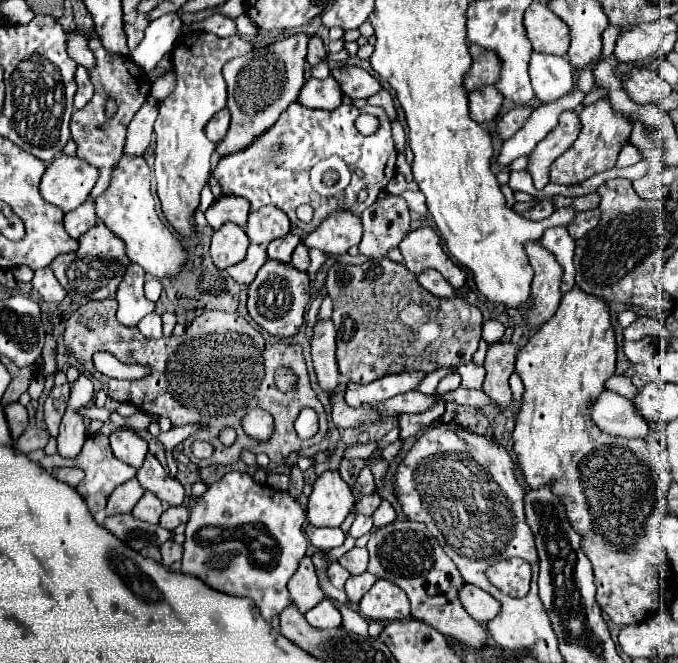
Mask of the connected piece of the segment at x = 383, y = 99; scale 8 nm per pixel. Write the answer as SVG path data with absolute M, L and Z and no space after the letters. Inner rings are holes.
M379 90L377 94L369 96L369 98L367 98L367 104L371 104L371 106L381 106L381 108L387 112L387 116L389 116L391 120L397 118L395 106L393 106L393 98L391 98L391 94L389 94L387 90Z

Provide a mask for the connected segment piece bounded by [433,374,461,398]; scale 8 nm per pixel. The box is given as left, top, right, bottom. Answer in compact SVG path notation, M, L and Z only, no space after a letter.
M451 374L449 376L445 376L441 382L439 382L439 386L437 386L437 390L435 390L435 394L433 396L441 396L443 392L447 394L447 392L451 392L453 388L459 388L461 386L461 378L457 376L457 374L453 374L453 378L451 378Z

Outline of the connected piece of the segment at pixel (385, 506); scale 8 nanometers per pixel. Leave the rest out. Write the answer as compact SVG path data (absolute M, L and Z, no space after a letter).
M383 500L381 502L381 506L375 510L375 514L373 514L373 524L375 524L375 528L379 528L379 526L387 526L389 522L393 522L395 520L395 508L387 502L387 500Z

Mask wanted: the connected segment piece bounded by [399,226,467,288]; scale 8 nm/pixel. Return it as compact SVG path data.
M425 226L425 228L417 228L411 230L405 240L399 246L403 258L405 258L405 266L417 274L425 268L435 268L443 274L443 278L453 286L459 288L465 284L467 280L467 272L463 268L459 268L453 260L449 260L449 256L443 252L441 248L441 240L439 234Z

